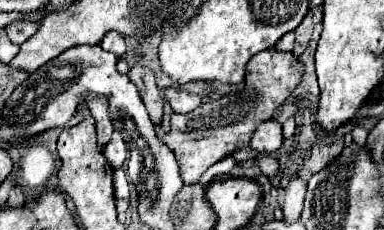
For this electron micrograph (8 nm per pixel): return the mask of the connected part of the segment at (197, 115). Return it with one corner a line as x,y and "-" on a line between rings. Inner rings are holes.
266,50
262,54
256,54
248,62
246,70
246,82
244,90
222,96
212,102
200,104
196,110
188,114
172,114
172,130
164,136
160,136
160,142
166,144
174,156
178,158
182,180
198,182
198,178
216,162
220,162
226,156
232,156
236,150
250,146
252,134
258,128
260,122
266,122
272,118
274,110
288,100
296,84
302,76
302,64
292,52
276,52

